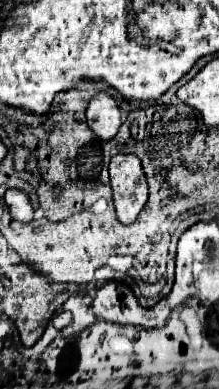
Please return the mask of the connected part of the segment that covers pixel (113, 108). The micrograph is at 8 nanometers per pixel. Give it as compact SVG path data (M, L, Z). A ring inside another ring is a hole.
M97 92L87 106L87 122L97 138L109 140L121 126L121 110L111 94Z

